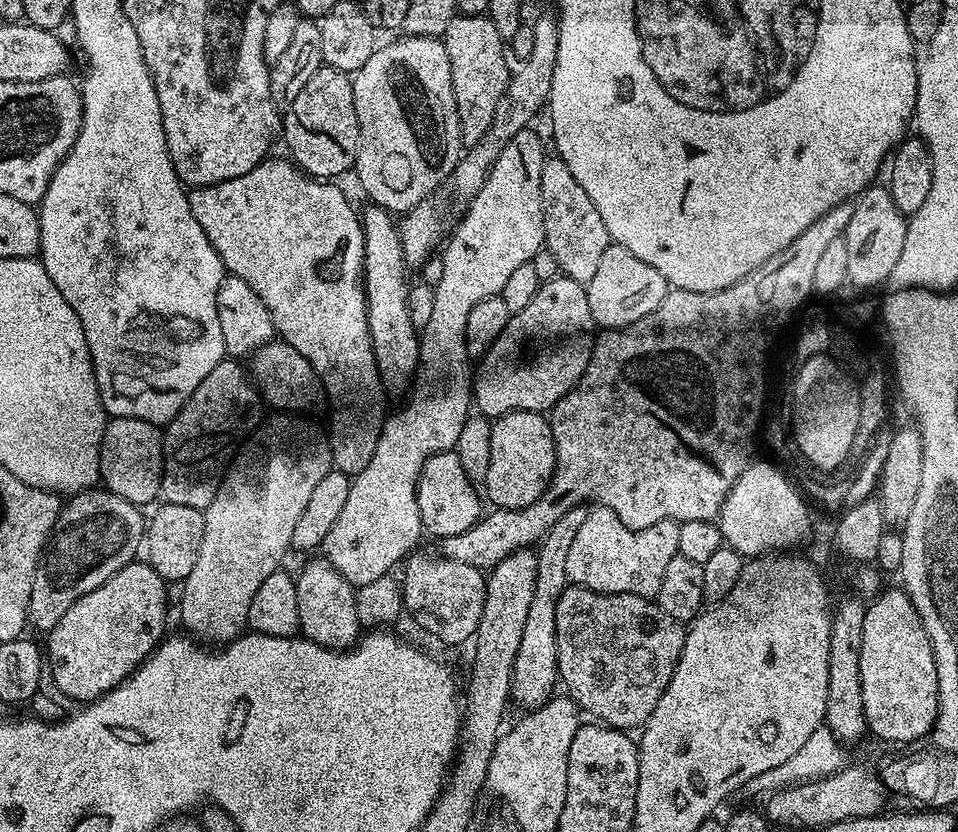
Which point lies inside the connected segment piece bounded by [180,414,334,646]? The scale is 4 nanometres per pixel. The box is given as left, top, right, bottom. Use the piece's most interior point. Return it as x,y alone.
249,527

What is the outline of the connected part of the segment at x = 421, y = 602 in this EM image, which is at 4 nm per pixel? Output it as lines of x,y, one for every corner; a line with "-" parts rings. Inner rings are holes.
416,550
403,561
404,577
399,577
400,594
404,597
404,612
412,615
412,620
424,632
429,632
436,640
444,644
464,644
473,639
478,630
478,622
482,618
484,605
484,586
486,576
474,566
466,566
466,562
447,560
439,554
431,556
428,552

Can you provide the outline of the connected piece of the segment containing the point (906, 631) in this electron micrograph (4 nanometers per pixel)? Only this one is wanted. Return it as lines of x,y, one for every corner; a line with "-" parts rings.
885,587
875,600
865,607
862,618
862,659
858,662
862,678
862,706
868,723
868,732
877,732
884,740
904,744
907,740
920,740
931,733
940,709
938,702
938,666
932,653
932,643
914,610
914,602
903,587

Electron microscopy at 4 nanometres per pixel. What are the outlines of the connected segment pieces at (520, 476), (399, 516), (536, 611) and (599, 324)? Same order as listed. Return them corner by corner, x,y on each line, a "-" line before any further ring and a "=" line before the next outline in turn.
507,412
504,416
497,416
492,420
490,434
490,470
486,470
482,481
486,500
496,508
525,508
530,502
538,502
542,494
548,489
552,475
556,469
556,443
552,437
551,423
538,412
=
531,127
523,128
506,146
494,162
482,190
468,204
460,225
447,237
442,248
442,276
435,286
434,307
430,322
419,329
420,364
416,368
416,379
407,393
404,405
396,413
389,415
378,434
378,446
374,446
374,458
370,458
366,470
351,477
350,495
346,497
340,517
334,522
330,534
320,543
319,551
328,564
346,578
353,586
374,582
389,575
392,567
399,565
417,547
424,527
418,514
416,483
424,460
439,452
455,449
458,434
468,421
474,404
472,386
474,368
466,350
466,321
470,310
491,296
500,295
502,286
510,279
510,274
518,266
531,264
534,254
544,247
544,223
542,222
542,166
546,159
544,144
=
581,506
574,510
568,510
566,514
550,526
535,549
538,562
538,574
534,586
534,602
530,602
530,614
526,618
526,630
522,630
522,646
518,646
518,654
512,671
511,699
516,700
524,707
524,710
541,708
553,695
557,687
558,677
558,646
556,645
556,623
554,614
558,606
558,598
569,587
566,574
566,554
570,551
570,545
574,543
574,537
586,522
586,514
589,509
=
609,243
608,249
602,253
594,278
590,278
586,285
586,302
590,302
592,322
597,329
625,328
638,322
638,318
646,318
646,314
654,314
669,291
666,278
662,278
654,266
630,254
626,246

